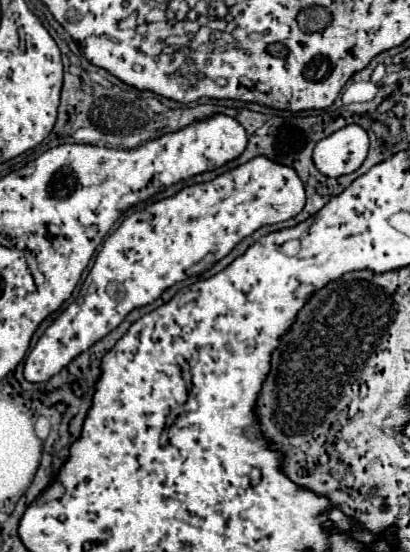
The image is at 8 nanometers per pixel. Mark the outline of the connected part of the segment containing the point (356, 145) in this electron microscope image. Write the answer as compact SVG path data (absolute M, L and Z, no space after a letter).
M358 124L334 132L314 148L314 166L328 178L352 174L368 156L368 134Z

